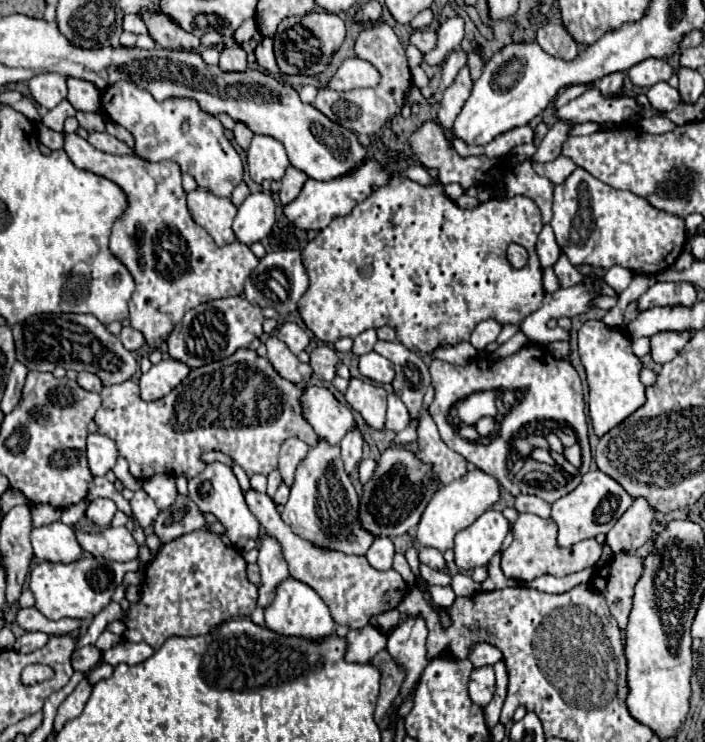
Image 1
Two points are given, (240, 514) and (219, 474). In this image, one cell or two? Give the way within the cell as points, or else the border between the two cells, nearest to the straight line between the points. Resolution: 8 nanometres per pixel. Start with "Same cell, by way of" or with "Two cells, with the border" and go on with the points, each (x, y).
Same cell, by way of (240, 513), (228, 500)

